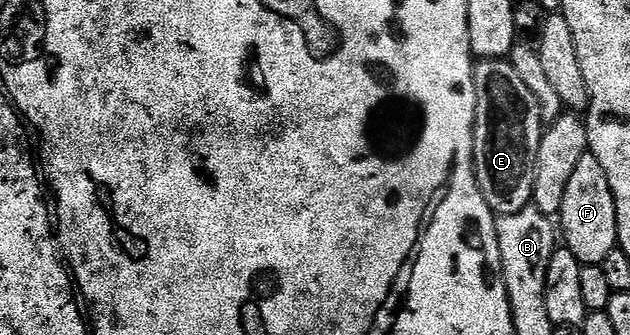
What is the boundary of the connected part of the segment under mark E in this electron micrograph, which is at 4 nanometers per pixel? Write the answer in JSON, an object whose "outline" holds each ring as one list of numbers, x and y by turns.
{"outline":[[485,58,477,61,474,69,478,104,476,105,476,129,472,140,472,156,476,160,476,179,482,196,493,214,497,216,517,214,532,206,536,164,530,153,530,146,528,150,528,142,524,139,524,130,532,129,535,118,542,113,540,100,534,92,530,92,526,80,522,80,522,76,514,72,511,61,503,58]]}

